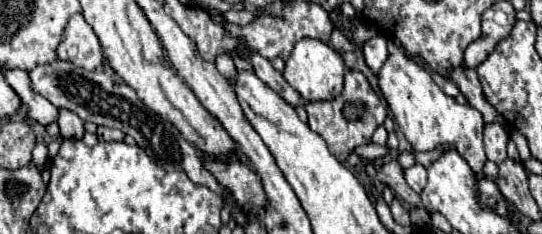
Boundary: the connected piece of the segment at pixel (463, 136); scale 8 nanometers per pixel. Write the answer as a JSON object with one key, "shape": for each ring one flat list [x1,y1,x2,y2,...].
{"shape":[[401,42,391,44,391,54,383,68,379,70,379,88,387,100,395,122,399,124,403,136,415,150,435,150,449,148,457,150,459,156,471,166,473,174,483,174,485,152,483,152,483,116,469,104,459,104,455,98,447,96,431,78,431,74,421,68,415,60,405,54]]}

